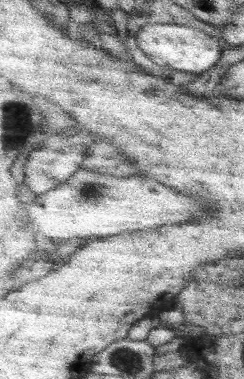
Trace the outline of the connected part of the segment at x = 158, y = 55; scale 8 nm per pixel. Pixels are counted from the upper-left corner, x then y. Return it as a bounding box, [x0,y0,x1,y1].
[136,23,225,76]

